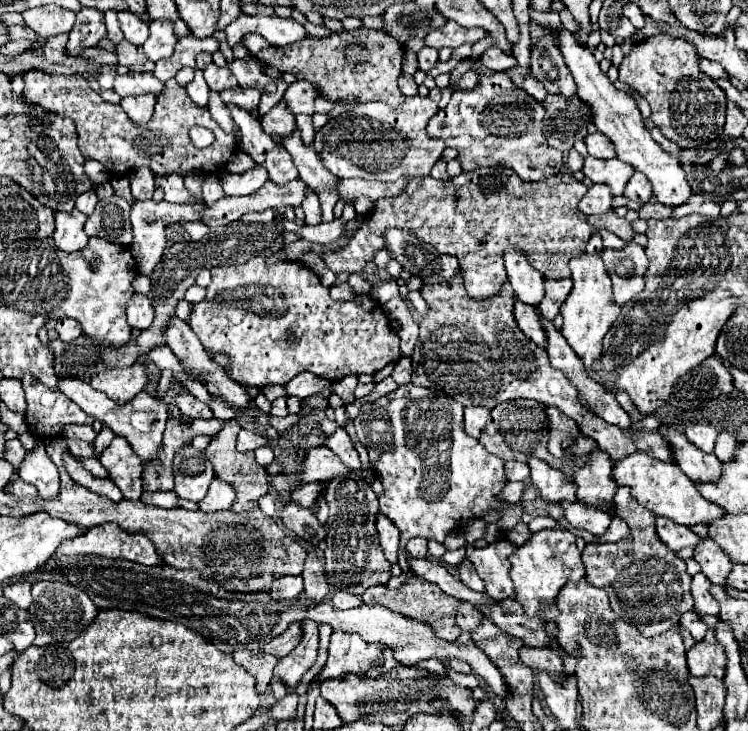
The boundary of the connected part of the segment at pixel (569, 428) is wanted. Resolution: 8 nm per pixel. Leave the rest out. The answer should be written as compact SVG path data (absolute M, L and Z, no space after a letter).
M543 405L547 409L547 419L549 419L549 441L547 441L547 451L553 457L561 457L561 441L567 437L575 439L575 431L577 425L571 417L567 417L565 413L559 413L559 409L553 409L551 405Z

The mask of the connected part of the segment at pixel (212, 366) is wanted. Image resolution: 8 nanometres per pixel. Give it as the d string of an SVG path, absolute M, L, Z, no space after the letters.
M175 317L173 321L169 319L169 325L171 325L171 327L165 329L165 337L167 337L167 343L169 343L171 351L177 355L179 361L183 361L183 367L187 367L187 371L195 373L195 375L201 379L201 383L205 385L205 389L207 389L213 397L221 397L221 399L225 399L227 403L231 403L233 407L237 407L237 409L247 407L251 399L249 399L245 387L239 385L237 381L231 381L231 377L225 373L225 369L219 367L219 365L205 353L203 345L197 341L197 337L195 337L195 333L191 331L191 327L189 327L185 321L181 321L179 317Z

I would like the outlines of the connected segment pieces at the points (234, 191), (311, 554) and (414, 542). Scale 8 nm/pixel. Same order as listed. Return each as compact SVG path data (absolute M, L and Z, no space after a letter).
M257 165L253 171L247 173L229 173L221 179L221 187L225 191L225 195L251 195L255 193L263 183L267 181L267 171Z
M315 549L307 551L305 559L305 569L303 569L303 581L305 581L305 595L309 601L323 601L325 595L329 593L329 585L325 579L323 563Z
M419 537L419 539L411 539L407 543L407 551L413 555L413 557L427 557L427 539Z

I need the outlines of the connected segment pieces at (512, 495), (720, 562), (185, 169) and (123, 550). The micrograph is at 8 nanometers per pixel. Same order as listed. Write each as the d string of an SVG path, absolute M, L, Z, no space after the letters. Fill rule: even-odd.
M517 481L517 483L507 483L507 487L503 487L503 493L499 493L503 497L503 501L507 501L509 505L515 505L523 493L523 485L525 481Z
M703 539L697 547L695 547L695 557L693 557L701 569L703 575L713 583L713 585L721 585L727 587L727 573L731 573L731 561L727 559L727 555L721 551L721 547L711 541L711 539Z
M29 71L23 75L25 79L25 99L33 105L41 105L45 111L59 113L61 117L71 117L77 125L79 133L79 151L85 159L95 159L103 163L111 173L129 173L137 167L151 167L155 175L181 173L187 175L193 171L213 173L221 169L231 155L237 151L237 141L233 135L225 133L211 113L205 107L197 107L175 78L165 83L165 93L157 99L153 119L147 125L135 125L123 115L121 105L107 103L99 93L95 93L83 77L63 77L63 75L47 75L41 71ZM193 125L207 127L215 133L215 143L207 149L195 149L189 139L189 129Z
M103 523L103 525L95 525L91 527L85 535L79 535L75 539L69 539L65 541L57 553L47 561L45 565L45 571L47 573L59 573L59 569L55 569L55 563L61 559L61 557L75 557L75 555L101 555L101 557L111 557L111 559L129 559L133 563L141 563L141 565L149 565L149 567L155 567L155 565L163 565L165 559L163 555L159 553L157 545L153 545L153 541L143 535L143 533L129 533L125 529L121 529L119 525L115 523Z

